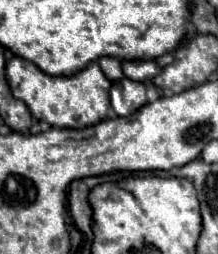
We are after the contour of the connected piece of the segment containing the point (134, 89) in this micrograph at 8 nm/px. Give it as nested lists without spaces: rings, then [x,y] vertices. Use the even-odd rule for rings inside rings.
[[[121,78],[121,80],[113,82],[113,86],[111,86],[111,106],[117,112],[117,116],[129,116],[145,104],[147,104],[145,84],[129,80],[129,78]]]

